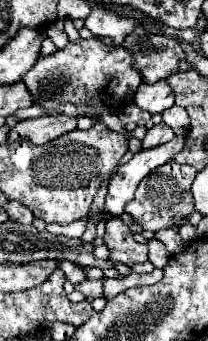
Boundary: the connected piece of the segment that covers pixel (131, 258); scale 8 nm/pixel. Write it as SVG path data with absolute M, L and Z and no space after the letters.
M112 218L106 226L106 234L104 234L104 244L110 252L110 262L114 264L142 264L148 260L148 248L146 244L140 244L132 238L130 228L120 220L120 218Z

